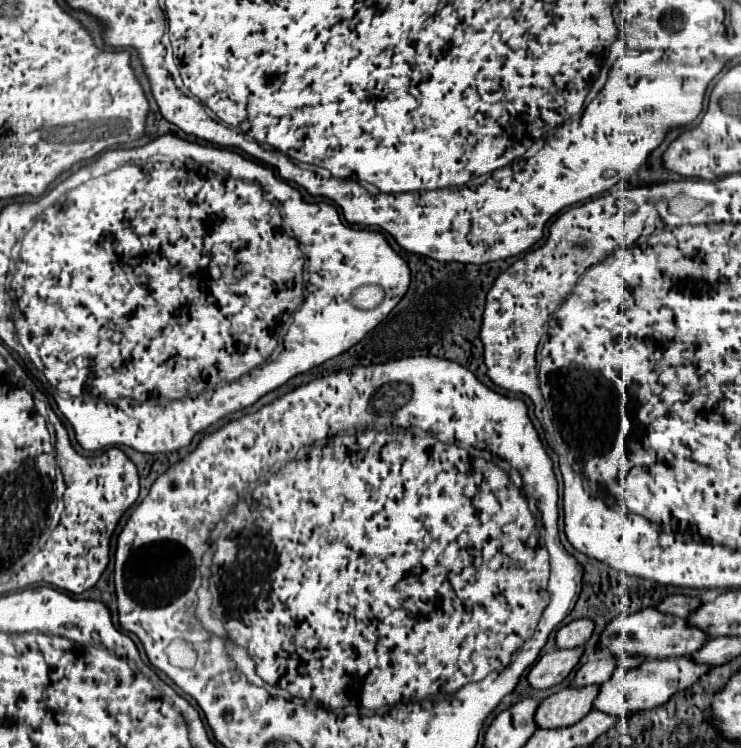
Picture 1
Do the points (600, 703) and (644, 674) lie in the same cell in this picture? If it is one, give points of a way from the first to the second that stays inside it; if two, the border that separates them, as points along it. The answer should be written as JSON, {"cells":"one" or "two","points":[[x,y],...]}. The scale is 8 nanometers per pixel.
{"cells":"one","points":[[612,691]]}

